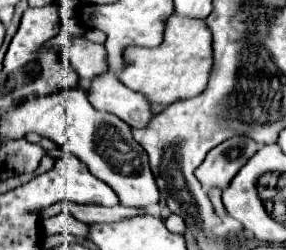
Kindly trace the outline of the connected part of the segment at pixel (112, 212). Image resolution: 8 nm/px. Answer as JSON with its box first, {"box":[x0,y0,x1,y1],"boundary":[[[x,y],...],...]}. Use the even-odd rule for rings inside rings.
{"box":[43,205,147,223],"boundary":[[[53,205],[51,209],[47,209],[47,213],[43,213],[43,219],[53,217],[61,211],[69,211],[75,219],[83,221],[83,223],[113,223],[113,221],[123,221],[129,217],[137,217],[137,215],[145,215],[147,209],[137,209],[137,207],[123,207],[123,205],[115,205],[115,207],[101,207],[101,205]]]}

